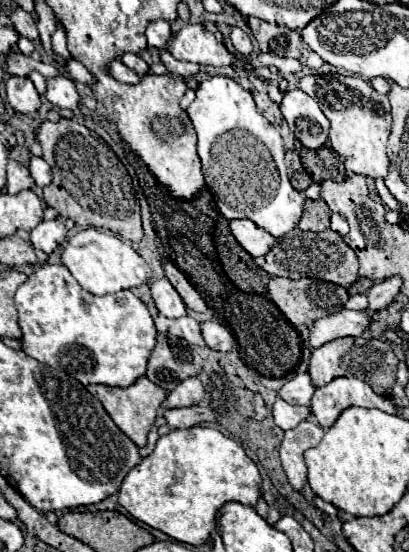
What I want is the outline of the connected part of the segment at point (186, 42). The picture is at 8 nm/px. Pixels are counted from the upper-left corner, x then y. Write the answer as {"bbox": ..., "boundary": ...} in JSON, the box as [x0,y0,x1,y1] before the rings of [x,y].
{"bbox":[168,23,238,67],"boundary":[[[202,23],[184,25],[178,35],[168,43],[168,51],[178,61],[190,61],[212,67],[236,67],[238,61],[238,57],[230,53]]]}

